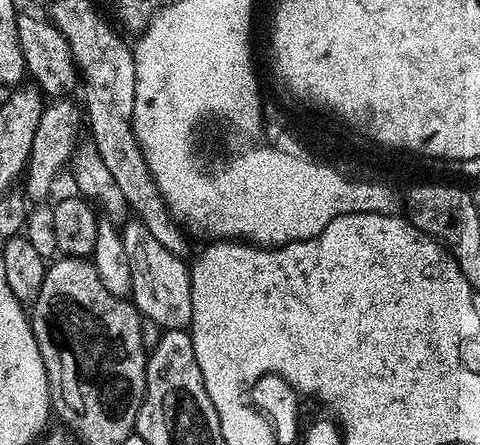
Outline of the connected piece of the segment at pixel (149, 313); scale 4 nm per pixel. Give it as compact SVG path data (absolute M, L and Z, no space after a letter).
M136 219L124 222L120 230L123 248L131 269L131 300L146 322L154 321L162 330L185 329L193 320L191 307L190 266L182 258L176 257L163 243L155 240L155 235L143 227Z

